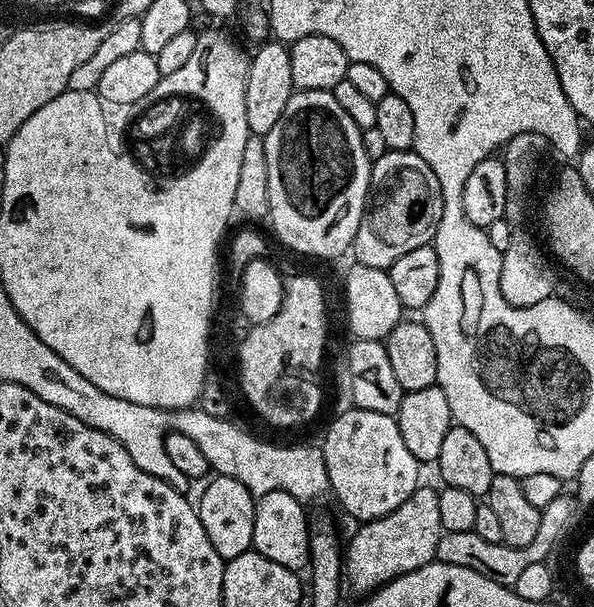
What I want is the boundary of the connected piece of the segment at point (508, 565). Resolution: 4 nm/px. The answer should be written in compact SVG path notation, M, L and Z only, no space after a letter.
M561 493L554 497L554 501L542 510L542 518L538 525L538 533L530 545L511 547L505 543L486 541L478 537L476 531L463 531L462 533L443 532L436 546L436 559L446 565L462 565L462 569L474 569L474 573L482 573L482 577L490 577L490 581L501 583L503 587L515 588L519 575L529 565L538 565L545 562L548 554L556 547L556 542L564 535L568 522L576 515L578 499L575 494Z

